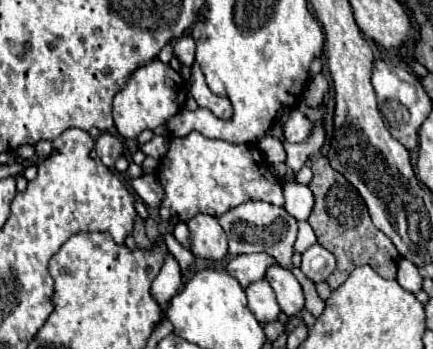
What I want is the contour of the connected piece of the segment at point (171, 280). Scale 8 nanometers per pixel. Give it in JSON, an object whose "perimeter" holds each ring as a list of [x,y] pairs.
{"perimeter":[[[171,254],[160,270],[160,274],[156,276],[156,280],[152,282],[152,296],[156,298],[156,302],[160,304],[168,304],[180,290],[182,286],[182,274],[180,274],[180,266]]]}

